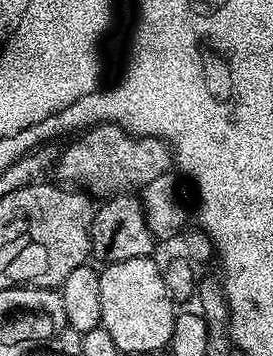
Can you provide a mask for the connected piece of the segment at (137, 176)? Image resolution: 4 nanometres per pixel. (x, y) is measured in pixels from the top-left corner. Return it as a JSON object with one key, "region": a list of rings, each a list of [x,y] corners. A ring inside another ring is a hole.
{"region":[[[94,125],[73,140],[77,139],[60,150],[55,162],[56,180],[69,187],[80,187],[97,199],[140,190],[141,186],[151,183],[151,179],[170,172],[174,164],[173,150],[166,142],[158,137],[134,137],[118,125]]]}

